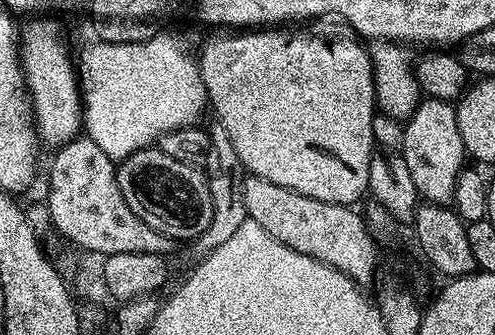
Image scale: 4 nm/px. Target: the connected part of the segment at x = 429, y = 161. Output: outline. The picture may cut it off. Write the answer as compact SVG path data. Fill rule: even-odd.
M432 97L421 100L416 110L412 112L412 116L403 122L403 127L402 152L406 159L406 168L414 179L414 187L418 187L420 196L425 202L451 206L458 175L466 165L466 154L462 135L458 131L455 104Z

